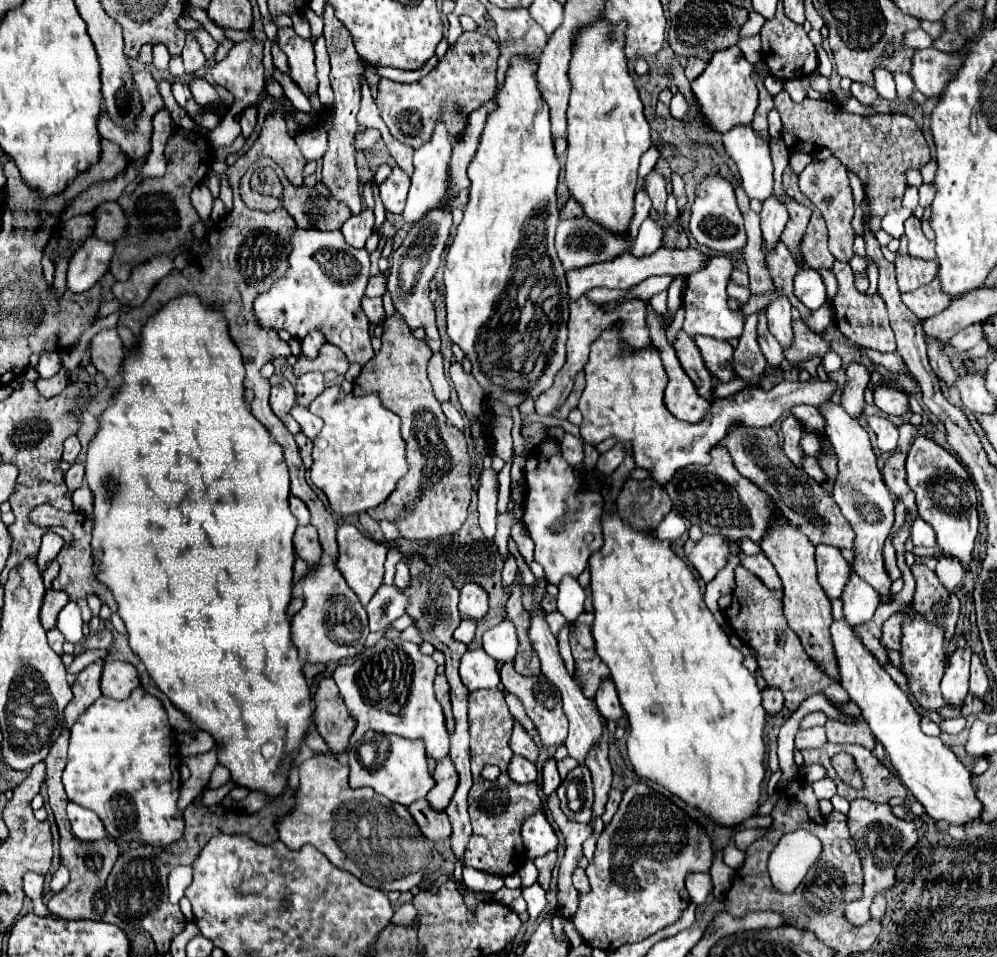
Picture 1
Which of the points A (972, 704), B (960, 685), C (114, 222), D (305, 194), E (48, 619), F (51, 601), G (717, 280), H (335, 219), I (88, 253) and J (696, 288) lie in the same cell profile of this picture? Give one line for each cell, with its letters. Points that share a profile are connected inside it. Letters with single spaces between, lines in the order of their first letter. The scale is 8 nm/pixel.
A
B
C
D H
E F
G J
I

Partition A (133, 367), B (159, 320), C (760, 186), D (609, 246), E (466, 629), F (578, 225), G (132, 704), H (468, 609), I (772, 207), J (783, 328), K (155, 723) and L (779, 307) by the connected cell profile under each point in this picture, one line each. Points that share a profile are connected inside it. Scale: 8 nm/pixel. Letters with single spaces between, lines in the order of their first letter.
A B
C
D F
E
G K
H
I
J L

